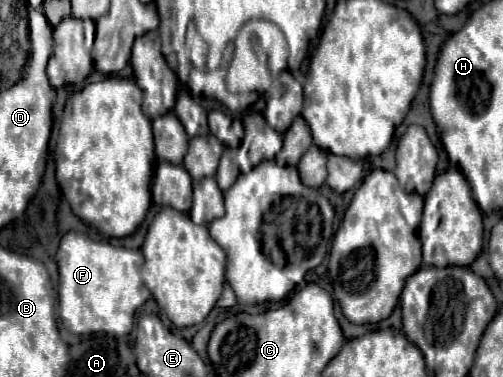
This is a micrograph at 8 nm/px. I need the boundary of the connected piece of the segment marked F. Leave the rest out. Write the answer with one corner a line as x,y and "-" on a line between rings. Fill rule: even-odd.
69,231
63,235
55,259
59,269
59,317
63,327
75,335
127,335
133,327
135,311
151,297
139,277
139,267
143,265
141,251
115,247
107,241
93,241
85,233

